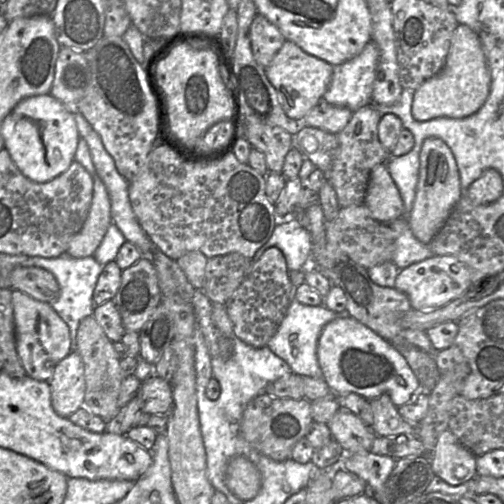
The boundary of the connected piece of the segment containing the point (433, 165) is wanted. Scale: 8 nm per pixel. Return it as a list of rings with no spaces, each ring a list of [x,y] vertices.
[[[428,137],[420,150],[419,177],[408,224],[414,236],[422,243],[429,244],[444,225],[454,207],[463,196],[459,169],[451,149],[440,138]]]

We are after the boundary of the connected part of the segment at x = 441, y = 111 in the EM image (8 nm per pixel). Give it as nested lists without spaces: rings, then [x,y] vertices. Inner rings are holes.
[[[468,25],[455,29],[449,53],[442,70],[424,81],[416,90],[412,102],[412,115],[417,121],[437,117],[464,118],[477,112],[487,100],[491,87],[491,74],[478,34]]]

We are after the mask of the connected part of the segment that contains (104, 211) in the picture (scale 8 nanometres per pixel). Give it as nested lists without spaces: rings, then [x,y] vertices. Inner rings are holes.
[[[96,173],[92,178],[93,197],[87,219],[66,250],[66,254],[74,258],[93,256],[112,223],[111,202],[106,187]]]

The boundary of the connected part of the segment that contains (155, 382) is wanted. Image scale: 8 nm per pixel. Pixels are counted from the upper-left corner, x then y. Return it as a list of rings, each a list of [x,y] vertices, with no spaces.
[[[151,375],[142,382],[139,392],[142,411],[151,415],[168,415],[173,403],[171,382]]]

